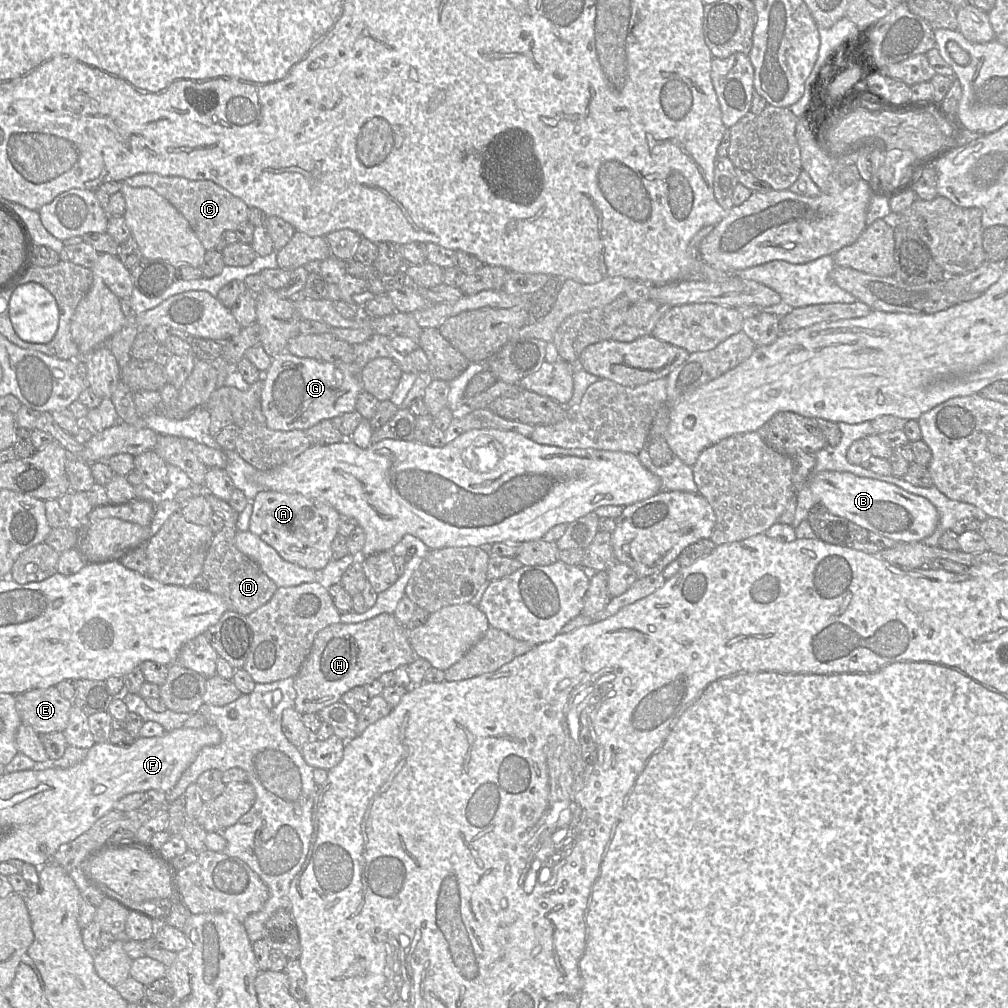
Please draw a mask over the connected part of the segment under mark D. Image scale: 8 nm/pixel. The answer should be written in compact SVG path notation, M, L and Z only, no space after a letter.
M225 526L214 535L205 557L202 575L208 582L208 590L219 596L226 603L228 610L247 616L266 604L278 587L256 561L236 547L236 533L236 527Z

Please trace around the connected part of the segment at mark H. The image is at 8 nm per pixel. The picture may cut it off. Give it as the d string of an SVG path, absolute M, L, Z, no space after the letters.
M381 613L358 623L336 623L321 629L315 636L310 653L294 677L297 696L294 708L301 715L318 713L321 709L340 701L342 695L356 686L363 686L378 679L383 673L408 665L415 658L408 639L408 628L394 614Z

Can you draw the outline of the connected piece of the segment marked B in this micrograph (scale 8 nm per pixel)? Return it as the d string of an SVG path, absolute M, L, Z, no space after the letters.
M822 471L810 476L808 486L815 496L817 504L826 507L832 514L843 517L869 532L890 538L897 543L920 542L935 531L939 522L938 511L929 500L881 480L859 477L850 472Z

